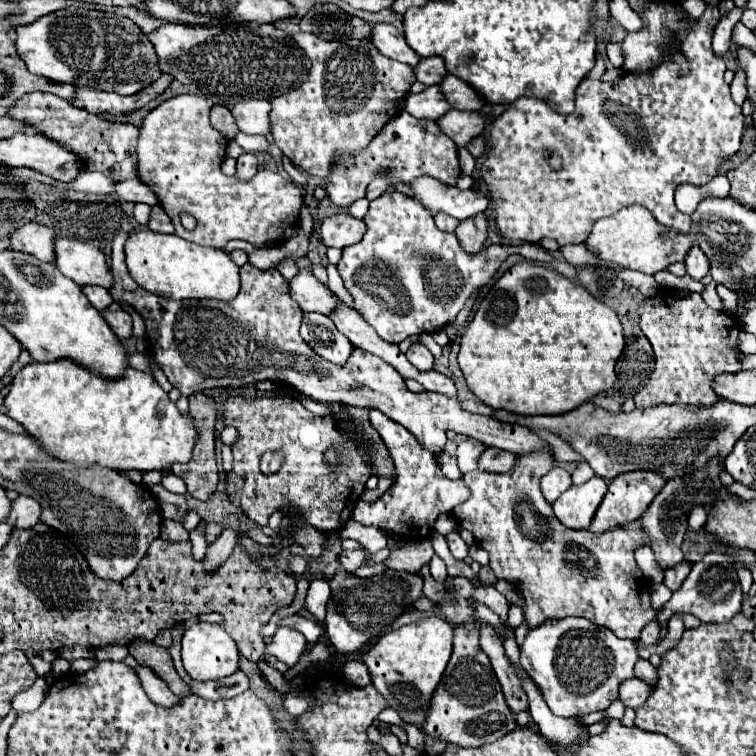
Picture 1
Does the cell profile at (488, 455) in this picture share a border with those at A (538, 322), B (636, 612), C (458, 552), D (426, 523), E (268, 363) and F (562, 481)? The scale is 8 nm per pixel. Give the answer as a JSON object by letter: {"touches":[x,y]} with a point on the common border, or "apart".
{"A":"apart","B":{"touches":[499,472]},"C":"apart","D":"apart","E":{"touches":[502,449]},"F":"apart"}

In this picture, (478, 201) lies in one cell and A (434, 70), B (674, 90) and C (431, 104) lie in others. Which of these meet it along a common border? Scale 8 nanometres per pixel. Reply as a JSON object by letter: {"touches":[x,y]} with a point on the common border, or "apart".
{"A":"apart","B":{"touches":[489,201]},"C":"apart"}

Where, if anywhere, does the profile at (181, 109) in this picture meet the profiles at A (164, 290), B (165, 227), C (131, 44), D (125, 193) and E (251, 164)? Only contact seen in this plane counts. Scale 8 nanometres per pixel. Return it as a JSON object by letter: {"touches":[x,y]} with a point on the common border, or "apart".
{"A":{"touches":[197,243]},"B":{"touches":[168,216]},"C":"apart","D":{"touches":[149,188]},"E":{"touches":[246,180]}}

